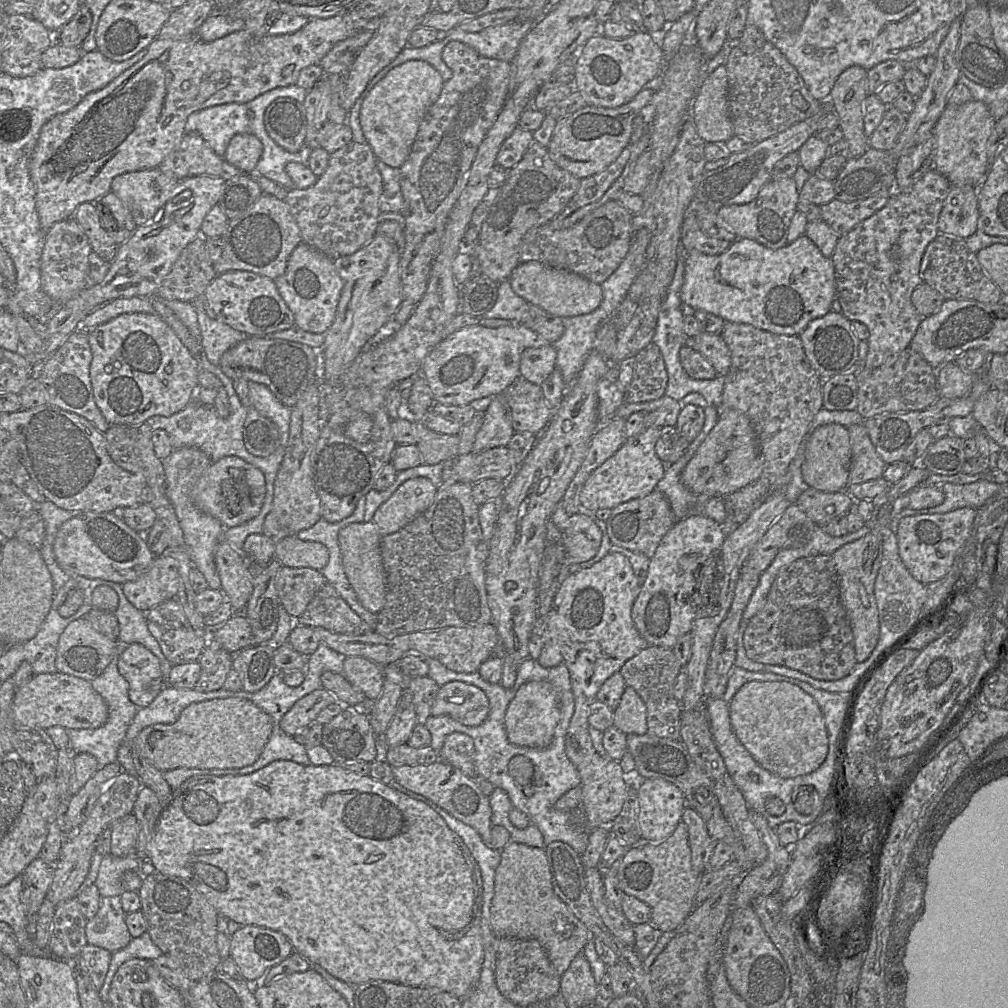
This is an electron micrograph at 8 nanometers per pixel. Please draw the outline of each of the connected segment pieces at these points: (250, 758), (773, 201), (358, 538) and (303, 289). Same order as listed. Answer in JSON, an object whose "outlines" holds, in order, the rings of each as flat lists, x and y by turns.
{"outlines":[[[236,697,192,703,173,724,153,724,132,741,161,772,177,768,233,769,252,765,273,731,272,718,252,701]],[[794,177,770,179,760,189,755,199,745,204,723,206,718,210,717,216,719,221,738,238,752,239,767,248,779,249,788,244,789,225,797,210,799,194]],[[373,521,348,524,338,533,345,574,360,604,374,614,383,608,386,596,386,573,380,553,380,538,381,535]],[[301,242,288,258,286,271,274,280,278,292,294,317,294,326,316,334,324,334,332,325,344,282,338,275,333,259,319,250]]]}

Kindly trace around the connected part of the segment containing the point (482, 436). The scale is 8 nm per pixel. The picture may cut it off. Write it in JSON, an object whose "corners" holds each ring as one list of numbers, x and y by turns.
{"corners":[[504,392,493,396,484,411,484,421,477,432,473,452,481,452,498,446,507,446,515,430,512,425,511,409]]}

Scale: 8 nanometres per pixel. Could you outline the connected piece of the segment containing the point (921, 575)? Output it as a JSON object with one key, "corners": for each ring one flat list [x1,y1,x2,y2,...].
{"corners":[[965,507,947,513,904,517,898,526,899,556,910,574,924,585,944,577,972,535,977,509]]}

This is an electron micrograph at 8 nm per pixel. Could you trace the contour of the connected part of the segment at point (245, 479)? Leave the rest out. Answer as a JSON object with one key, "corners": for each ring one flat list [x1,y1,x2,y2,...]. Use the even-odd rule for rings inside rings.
{"corners":[[229,456,207,467,191,493,191,500,203,513,217,519,225,528,231,528,255,518,261,510,265,494,263,473,238,457]]}

